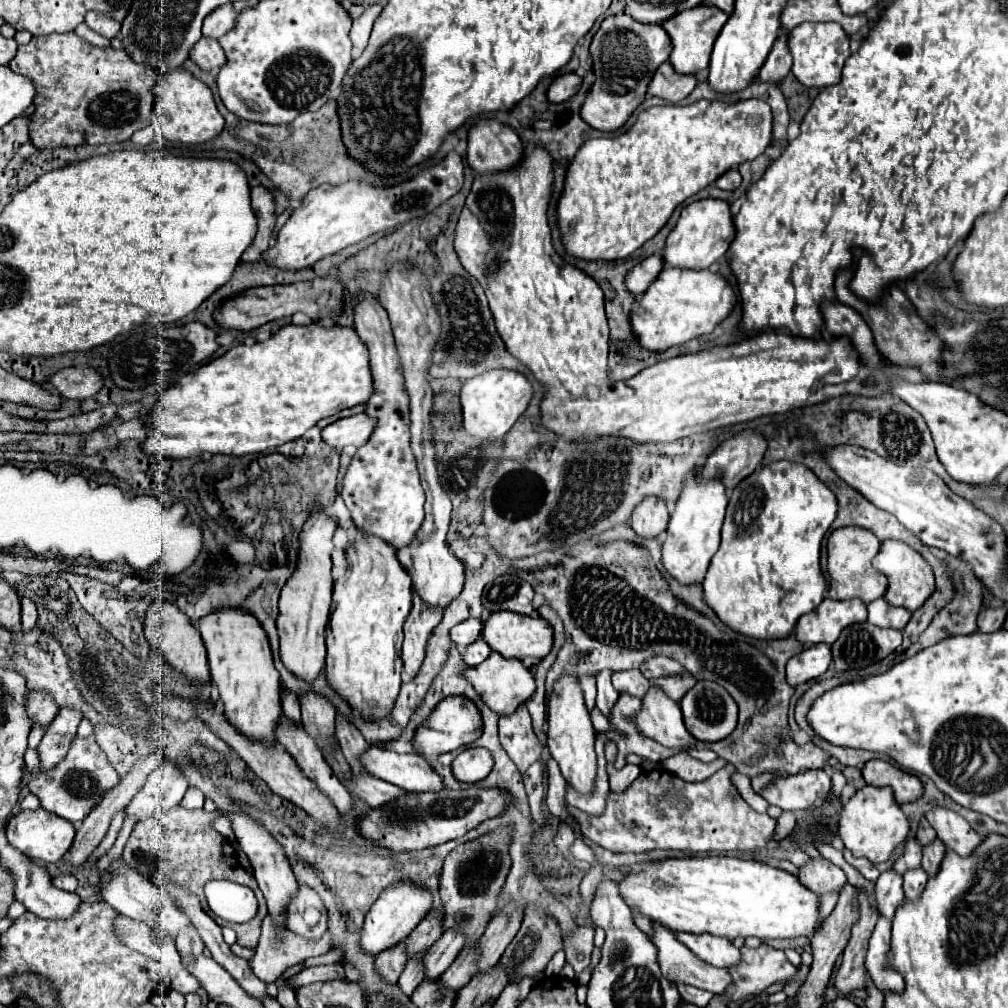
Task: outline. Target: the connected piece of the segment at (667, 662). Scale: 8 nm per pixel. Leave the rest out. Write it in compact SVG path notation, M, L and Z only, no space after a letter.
M655 655L655 657L647 659L639 669L641 669L641 673L643 673L649 681L653 681L653 679L657 679L657 677L663 677L663 675L669 675L669 673L683 673L683 671L685 671L681 663L665 657L665 655Z

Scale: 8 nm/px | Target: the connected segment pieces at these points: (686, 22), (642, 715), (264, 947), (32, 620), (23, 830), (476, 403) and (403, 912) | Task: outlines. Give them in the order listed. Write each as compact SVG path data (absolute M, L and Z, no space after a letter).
M699 5L699 7L681 11L675 17L667 19L663 23L663 27L665 27L667 35L671 37L671 47L673 47L671 55L669 55L671 67L683 75L697 75L699 71L705 71L709 67L713 43L715 43L719 31L723 29L725 21L727 21L727 15L713 5Z
M651 685L643 697L643 705L633 713L633 723L649 739L669 747L689 747L695 739L687 733L677 701L667 697L663 689Z
M267 914L261 925L261 935L259 938L259 945L257 945L257 951L251 959L251 967L253 967L253 973L257 977L261 977L265 983L273 983L287 967L293 967L301 961L305 961L307 957L315 957L315 955L321 955L321 953L327 953L333 945L333 935L327 931L321 939L317 939L315 943L309 943L305 937L297 935L288 929L279 931L277 926L272 921L272 917Z
M25 597L21 599L21 609L23 609L23 631L31 631L37 623L37 605Z
M43 807L35 811L19 811L7 823L7 841L21 849L29 859L43 861L43 863L57 863L63 859L67 849L71 847L75 837L75 829L69 821L45 811Z
M487 369L477 377L463 383L461 405L463 405L463 427L469 435L481 441L503 439L505 433L515 425L515 421L525 413L533 397L533 387L529 379L513 369Z
M399 881L391 887L387 887L379 899L373 903L371 911L365 917L365 925L363 925L363 949L367 953L381 953L393 945L397 945L399 941L403 941L421 921L421 917L425 917L425 913L431 909L433 903L433 895L429 889L409 883L409 881Z

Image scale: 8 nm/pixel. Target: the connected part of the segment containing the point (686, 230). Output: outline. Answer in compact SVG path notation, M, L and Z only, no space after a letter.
M699 199L683 207L677 227L665 243L665 265L683 269L709 269L717 259L725 257L735 239L735 225L731 205L721 199Z

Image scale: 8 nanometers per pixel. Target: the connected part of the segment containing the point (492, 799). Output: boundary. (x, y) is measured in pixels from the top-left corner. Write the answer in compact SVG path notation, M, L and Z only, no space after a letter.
M473 785L459 791L453 789L441 789L429 793L407 791L405 797L391 801L389 805L381 805L381 809L369 809L365 817L359 819L357 831L365 839L369 839L375 847L385 847L395 853L421 851L463 837L481 821L503 813L505 805L509 803L511 797L505 793L501 795L499 789L477 789Z

